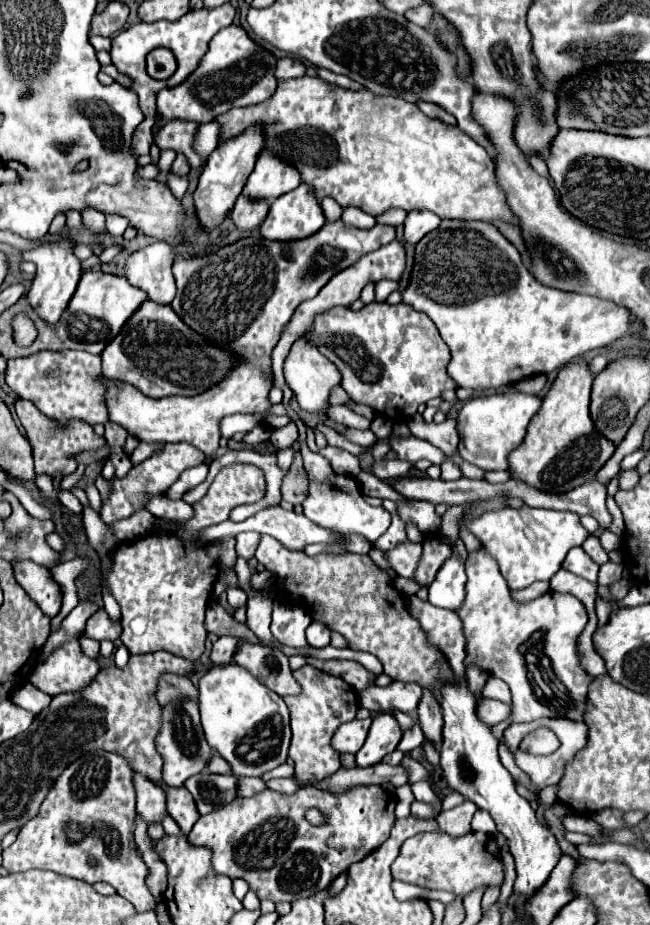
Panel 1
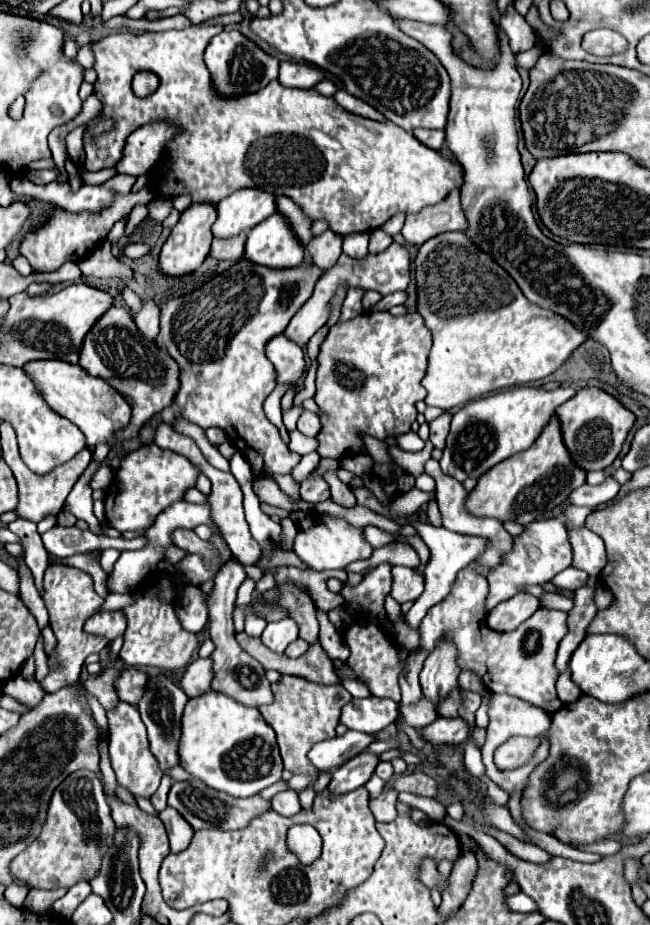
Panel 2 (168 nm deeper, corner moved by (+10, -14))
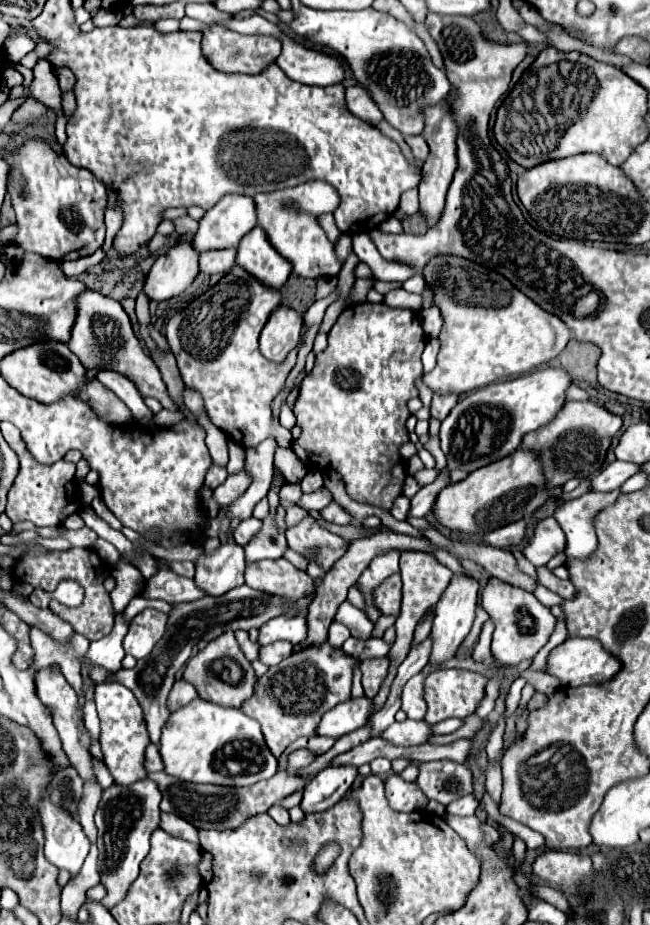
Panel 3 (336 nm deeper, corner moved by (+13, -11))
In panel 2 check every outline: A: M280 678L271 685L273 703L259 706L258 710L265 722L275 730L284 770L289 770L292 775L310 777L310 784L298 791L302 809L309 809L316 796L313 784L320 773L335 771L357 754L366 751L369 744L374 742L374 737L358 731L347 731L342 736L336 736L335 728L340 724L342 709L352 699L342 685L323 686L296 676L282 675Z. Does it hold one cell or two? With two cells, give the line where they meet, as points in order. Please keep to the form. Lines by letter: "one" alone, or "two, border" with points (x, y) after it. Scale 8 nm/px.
A: two, border (335, 734), (333, 737), (318, 741), (307, 752), (309, 762), (321, 771)

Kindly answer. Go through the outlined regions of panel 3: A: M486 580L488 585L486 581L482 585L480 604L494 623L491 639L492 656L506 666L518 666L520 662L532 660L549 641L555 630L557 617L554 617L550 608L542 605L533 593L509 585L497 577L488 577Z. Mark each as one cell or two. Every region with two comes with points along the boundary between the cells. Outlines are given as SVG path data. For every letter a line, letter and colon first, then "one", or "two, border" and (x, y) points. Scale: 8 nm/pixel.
A: one

